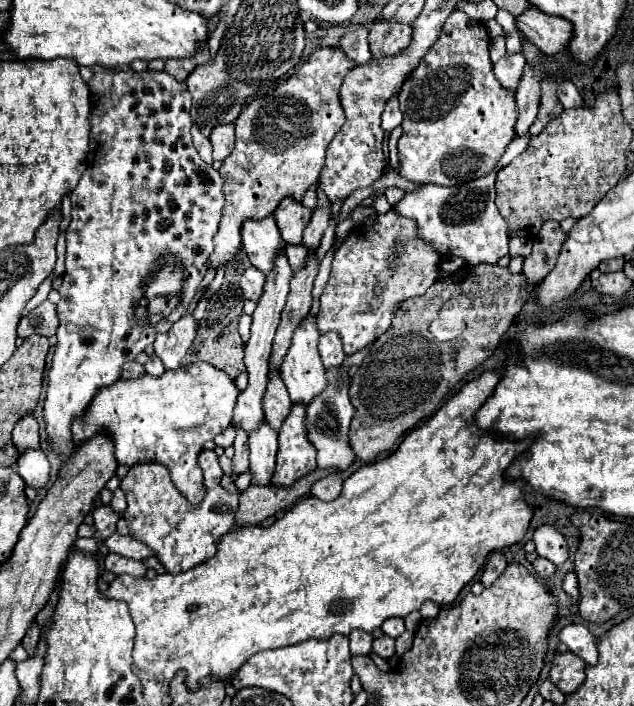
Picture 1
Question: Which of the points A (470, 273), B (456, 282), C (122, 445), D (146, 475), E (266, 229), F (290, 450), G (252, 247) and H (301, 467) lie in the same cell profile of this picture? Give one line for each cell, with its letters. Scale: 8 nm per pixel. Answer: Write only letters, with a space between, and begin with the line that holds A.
A B
C
D
E G
F H

